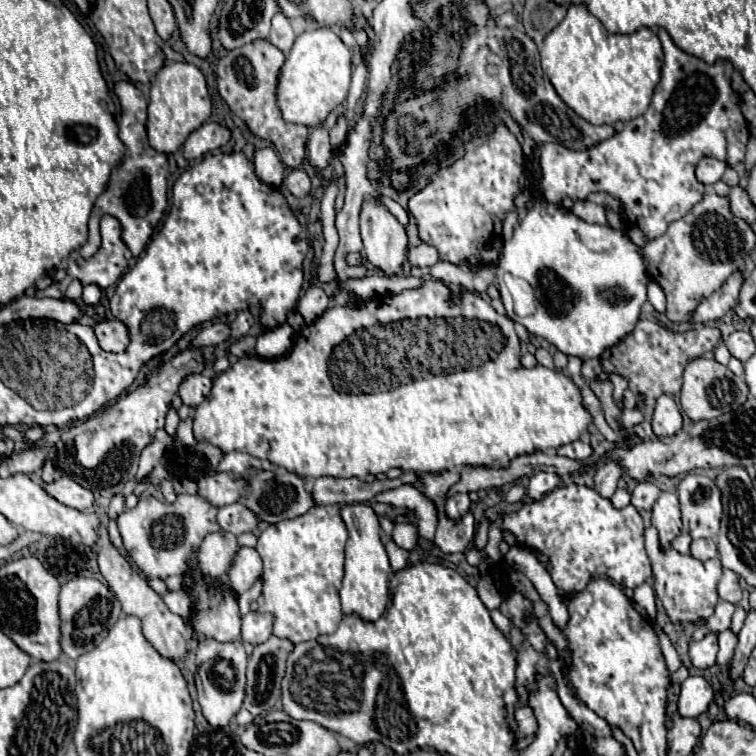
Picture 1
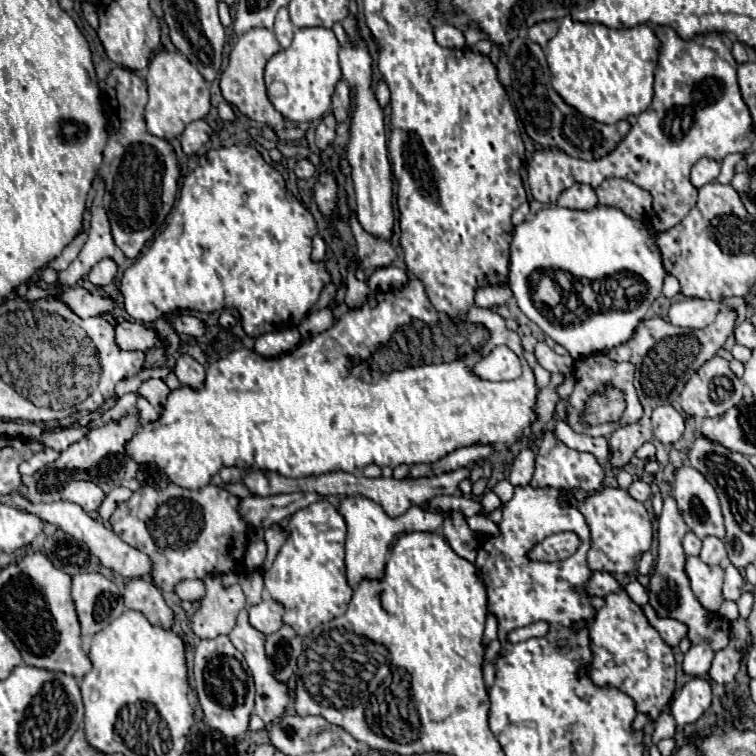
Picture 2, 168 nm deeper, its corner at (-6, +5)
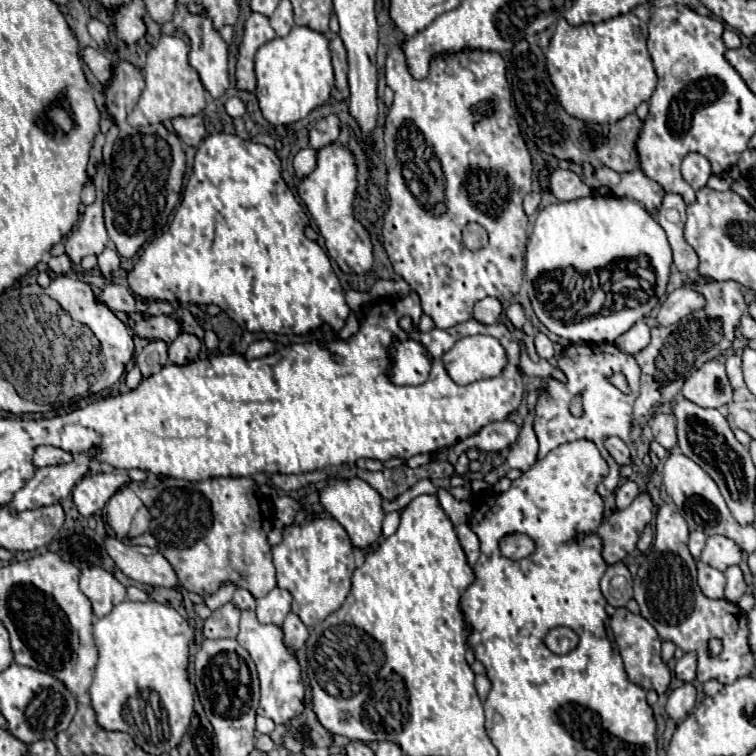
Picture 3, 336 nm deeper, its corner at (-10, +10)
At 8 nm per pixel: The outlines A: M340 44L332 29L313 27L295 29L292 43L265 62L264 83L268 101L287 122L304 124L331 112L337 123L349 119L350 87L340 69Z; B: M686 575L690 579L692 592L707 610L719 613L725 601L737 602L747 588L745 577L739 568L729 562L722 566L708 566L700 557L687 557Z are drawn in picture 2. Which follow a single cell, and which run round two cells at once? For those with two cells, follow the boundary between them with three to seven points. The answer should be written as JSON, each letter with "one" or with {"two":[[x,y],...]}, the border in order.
{"A":{"two":[[341,76],[337,80],[330,98],[330,111]]},"B":{"two":[[722,566],[724,574],[721,592],[725,600]]}}

